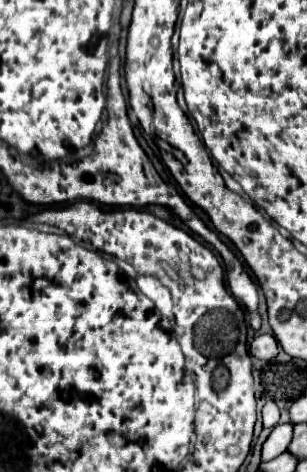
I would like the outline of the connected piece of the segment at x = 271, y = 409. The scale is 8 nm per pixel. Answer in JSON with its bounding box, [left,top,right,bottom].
[262,401,280,427]

